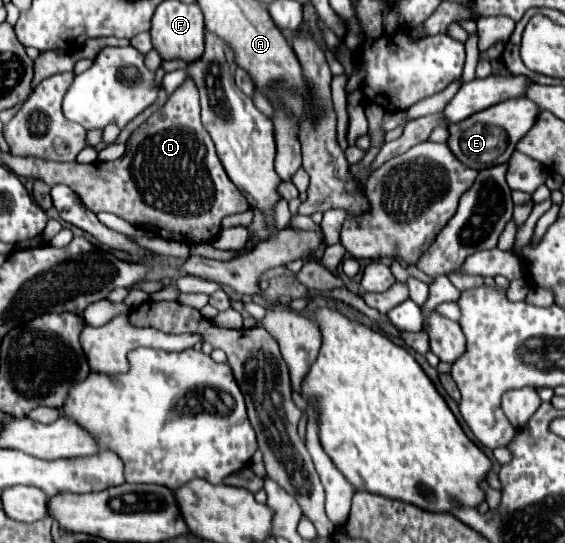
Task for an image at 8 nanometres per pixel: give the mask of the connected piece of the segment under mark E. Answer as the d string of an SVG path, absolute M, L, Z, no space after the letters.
M526 96L500 102L492 108L486 108L484 112L478 112L476 116L470 116L468 120L464 120L460 124L452 124L452 128L448 128L450 130L448 146L458 160L462 160L464 164L468 164L470 168L476 168L476 170L504 164L510 160L512 152L516 150L516 144L536 124L540 112L542 112L542 108L536 102L528 100Z

